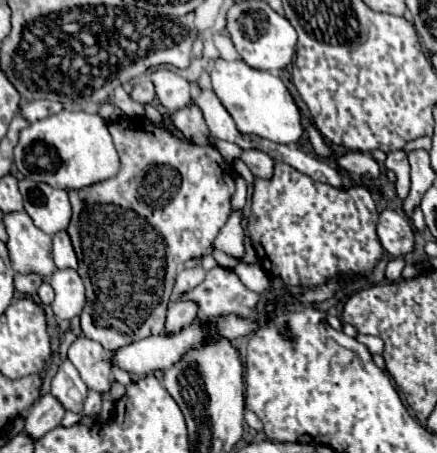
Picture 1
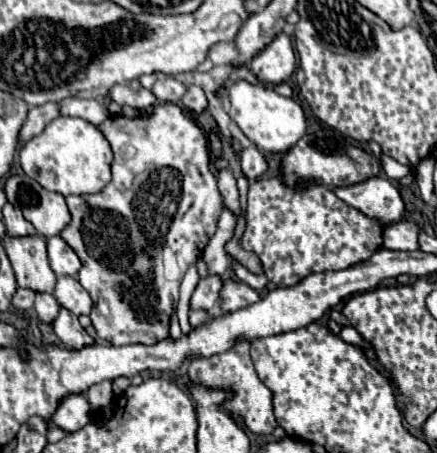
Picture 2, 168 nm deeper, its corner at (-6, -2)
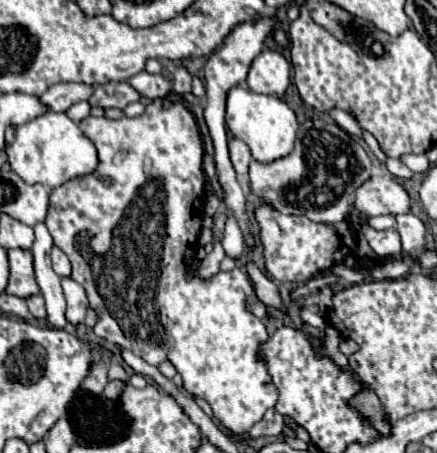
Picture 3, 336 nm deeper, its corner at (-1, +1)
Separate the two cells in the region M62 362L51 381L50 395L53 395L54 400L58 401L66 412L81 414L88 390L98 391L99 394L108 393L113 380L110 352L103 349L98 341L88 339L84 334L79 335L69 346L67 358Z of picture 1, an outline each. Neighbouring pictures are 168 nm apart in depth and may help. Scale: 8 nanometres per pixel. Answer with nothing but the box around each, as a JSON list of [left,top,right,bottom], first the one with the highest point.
[[66,335,113,393],[50,359,88,414]]

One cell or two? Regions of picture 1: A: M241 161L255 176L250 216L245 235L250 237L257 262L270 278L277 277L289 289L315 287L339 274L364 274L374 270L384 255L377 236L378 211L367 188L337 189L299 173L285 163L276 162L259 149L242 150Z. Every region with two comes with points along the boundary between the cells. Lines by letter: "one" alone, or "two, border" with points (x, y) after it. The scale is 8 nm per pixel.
A: two, border (275, 161), (272, 172), (267, 177), (257, 176), (255, 178)

